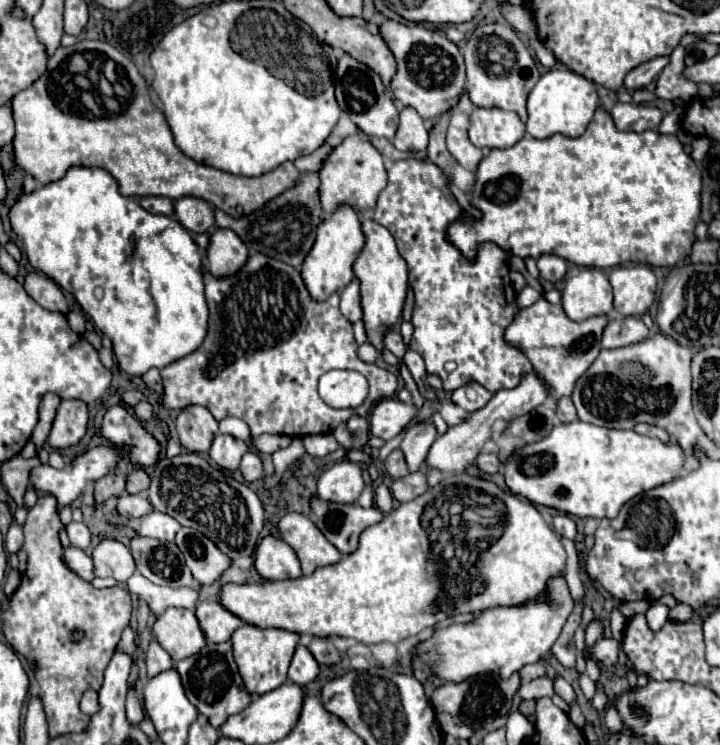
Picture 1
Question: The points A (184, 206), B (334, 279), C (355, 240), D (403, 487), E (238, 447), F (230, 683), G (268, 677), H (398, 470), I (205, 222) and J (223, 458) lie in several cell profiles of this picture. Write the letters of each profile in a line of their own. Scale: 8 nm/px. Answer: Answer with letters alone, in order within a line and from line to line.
A I
B C
D
E J
F
G
H

